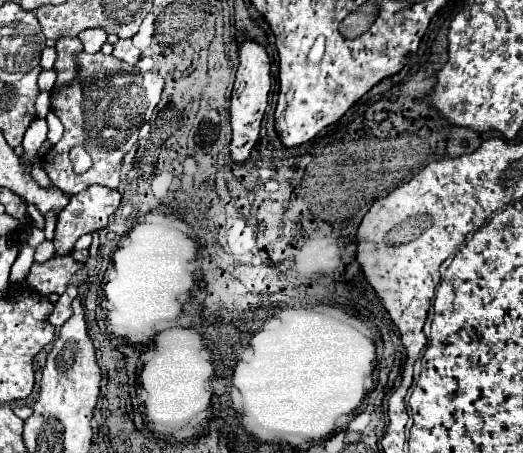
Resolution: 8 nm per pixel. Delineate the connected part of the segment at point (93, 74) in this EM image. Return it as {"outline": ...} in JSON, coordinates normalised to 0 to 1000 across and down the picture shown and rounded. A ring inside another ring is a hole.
{"outline":[[[195,115],[153,119],[149,172],[99,208],[99,247],[122,274],[119,309],[80,349],[80,371],[92,380],[99,406],[126,428],[157,424],[176,406],[222,415],[229,406],[233,349],[260,318],[272,274],[287,265],[294,234],[306,225],[310,194],[314,177],[298,159],[264,159],[260,146],[218,124],[199,124]],[[149,318],[164,322],[180,358],[164,384],[141,384],[138,358],[130,353],[130,336]]]}

